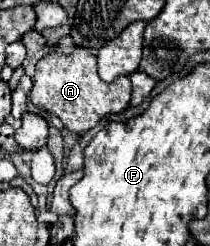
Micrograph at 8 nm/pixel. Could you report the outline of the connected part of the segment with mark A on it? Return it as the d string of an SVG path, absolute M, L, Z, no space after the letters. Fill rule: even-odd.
M76 47L72 55L62 55L52 51L50 55L42 57L36 65L34 85L30 91L30 101L62 119L64 127L72 133L84 135L90 131L102 117L112 113L122 113L130 105L130 79L118 77L114 83L106 85L96 71L96 57L90 55L86 49Z

